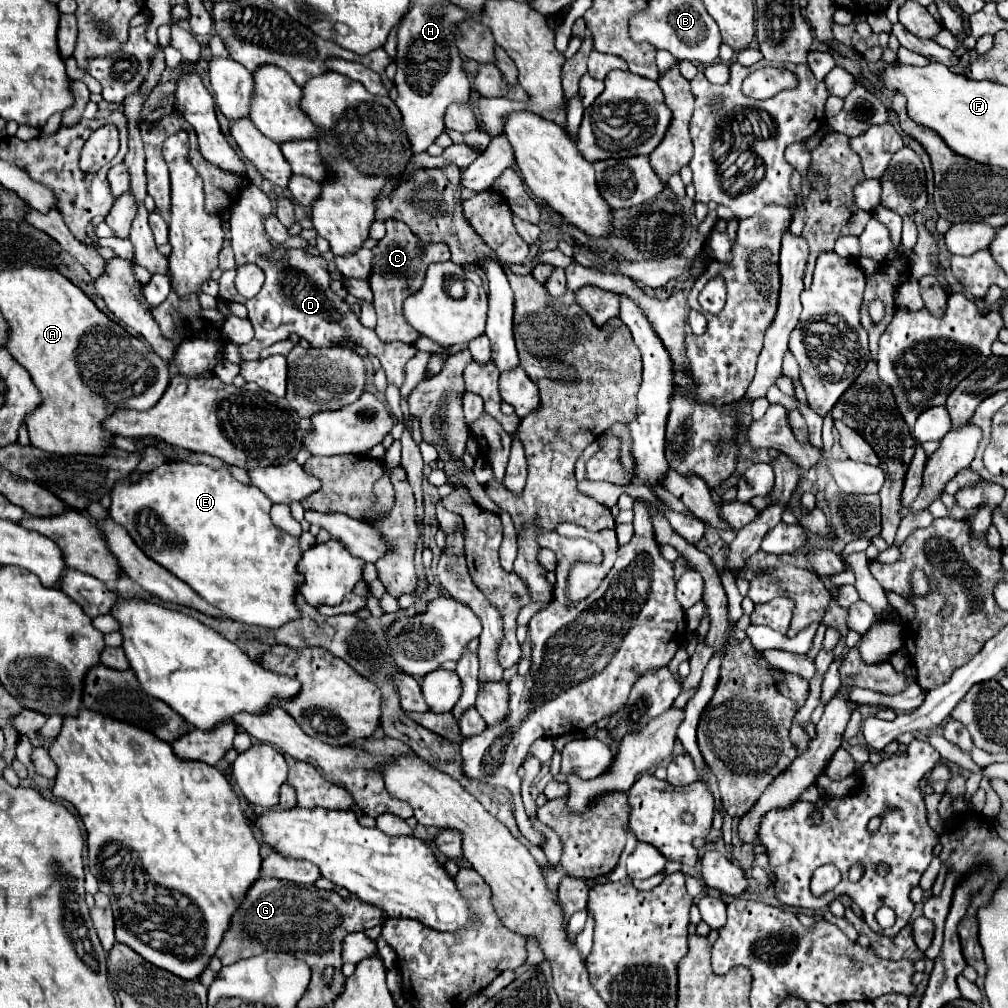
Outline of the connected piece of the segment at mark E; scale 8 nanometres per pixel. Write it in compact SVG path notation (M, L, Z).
M169 460L169 462L161 464L155 470L141 474L139 480L129 482L129 478L123 478L121 482L117 482L117 486L113 486L113 490L111 490L111 508L109 508L109 514L111 514L111 518L117 524L121 524L121 526L127 528L129 536L135 540L135 544L151 560L155 560L163 568L171 570L179 580L183 580L185 584L189 584L203 600L207 600L211 606L217 606L217 610L221 610L227 618L237 620L237 622L245 622L245 624L263 626L263 628L279 628L285 622L289 622L293 618L299 618L299 612L297 612L297 608L293 604L293 596L297 594L297 584L303 580L301 574L295 570L295 566L297 566L297 562L301 558L301 550L299 550L299 544L297 544L295 536L291 536L291 534L279 530L277 526L273 526L273 522L269 518L269 508L271 508L271 502L269 502L269 498L259 488L237 482L223 468L215 470L215 468L209 468L209 466L203 466L203 464L189 464L189 462L173 462L173 460Z

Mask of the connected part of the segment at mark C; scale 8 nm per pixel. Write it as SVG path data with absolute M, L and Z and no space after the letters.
M385 220L387 234L377 242L377 246L371 250L373 252L373 270L369 276L369 286L373 292L375 300L375 310L377 310L377 326L375 332L381 340L393 342L401 340L407 344L413 344L419 336L417 330L413 330L401 312L401 304L405 296L409 296L409 288L417 290L423 284L425 270L431 262L443 262L449 260L449 246L445 244L423 244L411 230L405 226L401 220Z

